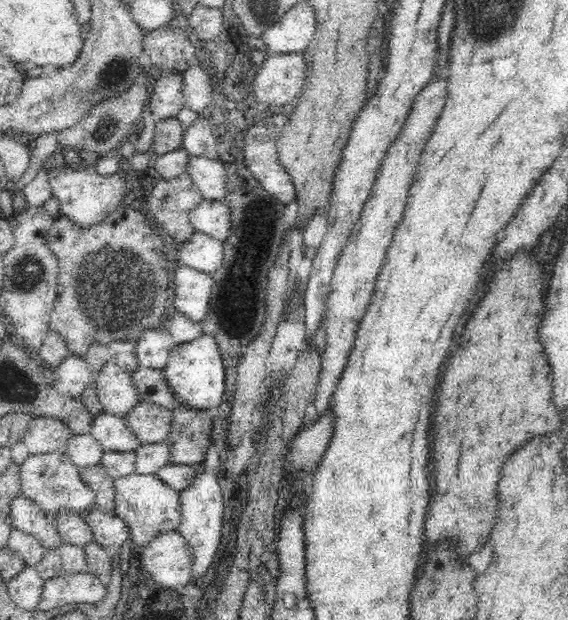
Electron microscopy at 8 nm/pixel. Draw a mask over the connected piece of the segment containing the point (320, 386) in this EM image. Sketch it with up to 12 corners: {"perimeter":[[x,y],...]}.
{"perimeter":[[425,85],[379,165],[326,300],[318,418],[371,304],[447,96]]}

